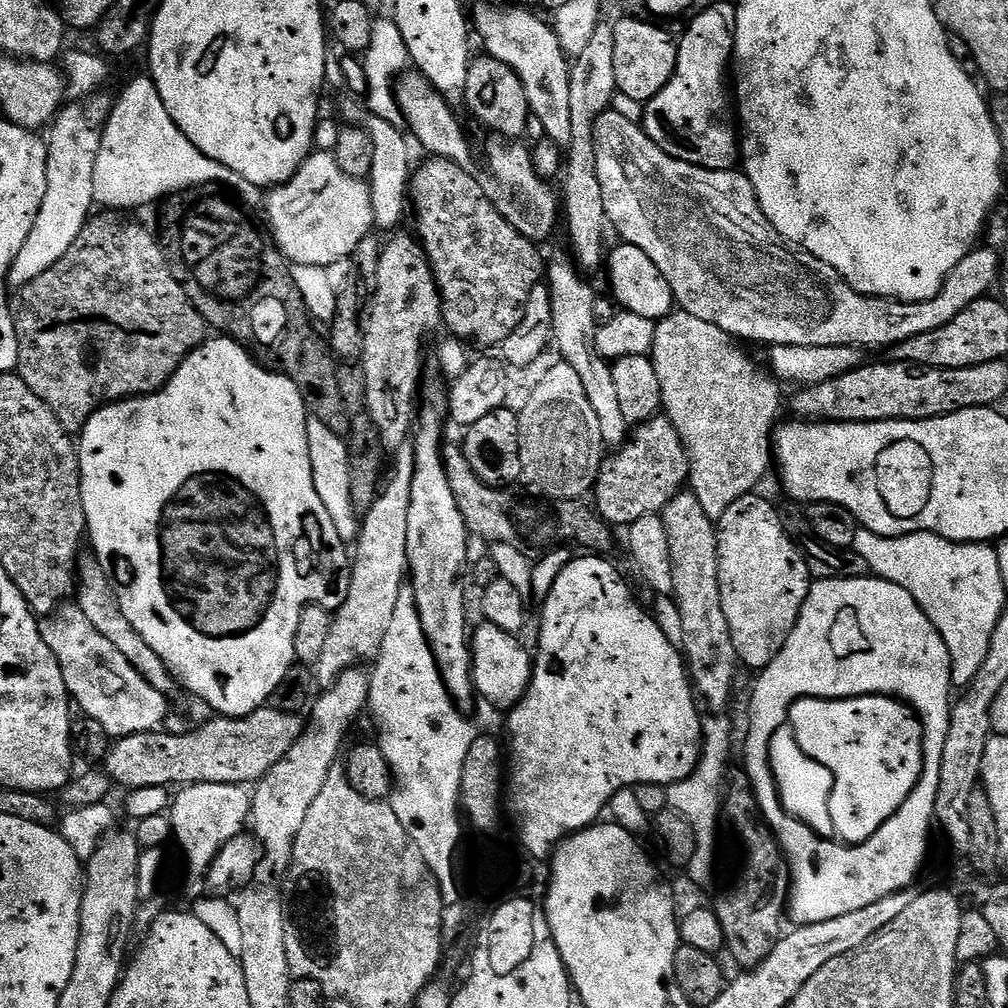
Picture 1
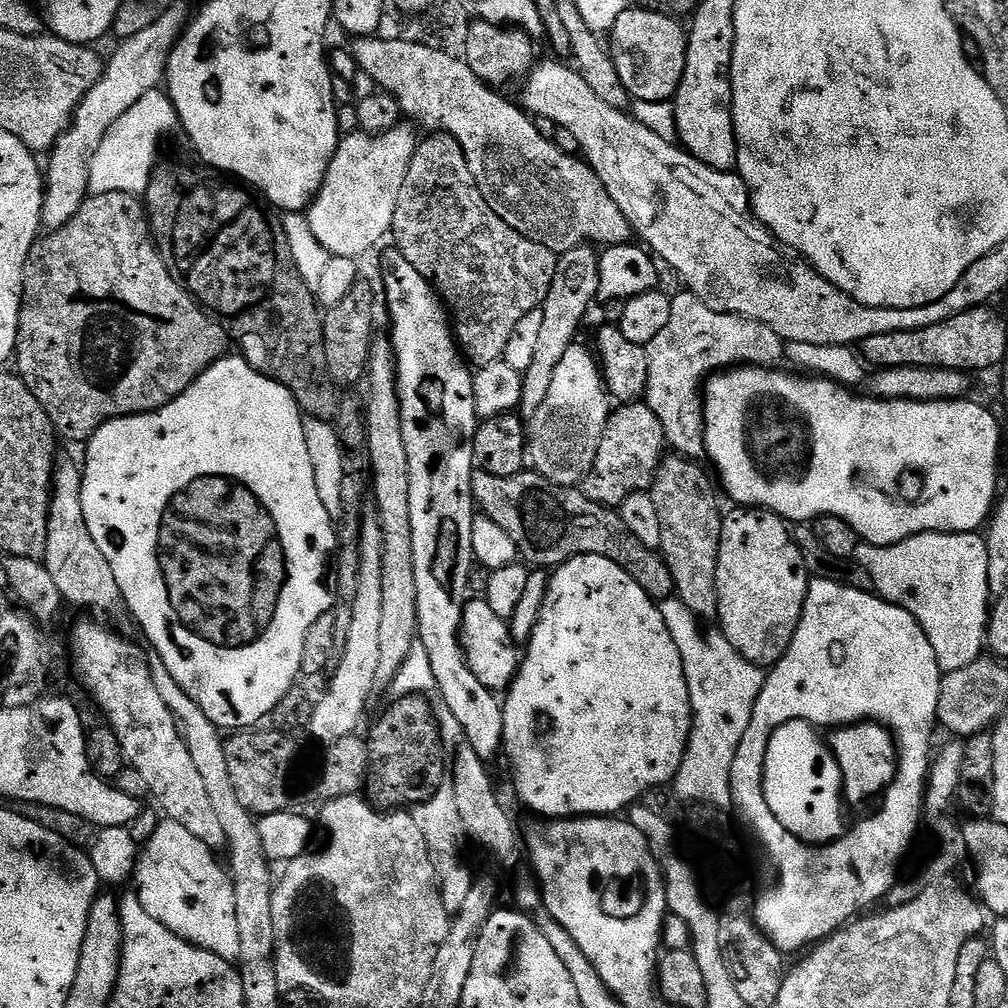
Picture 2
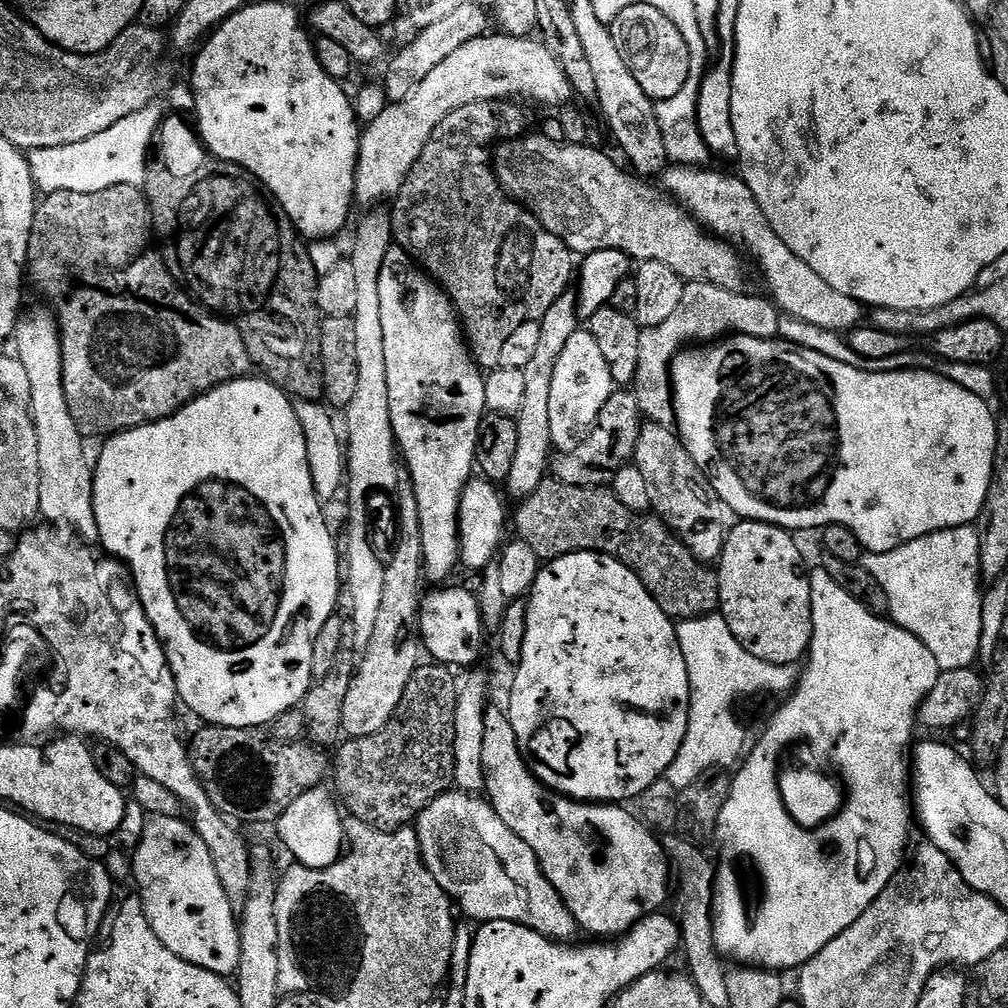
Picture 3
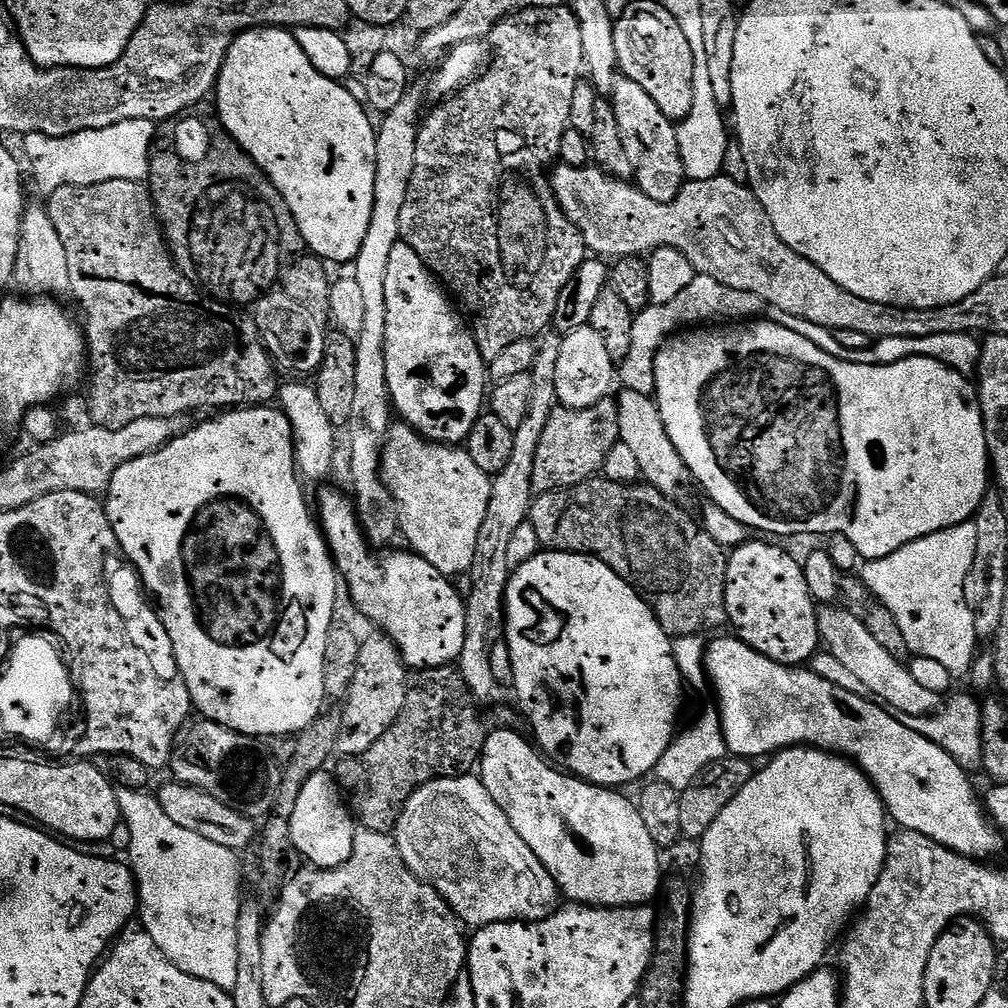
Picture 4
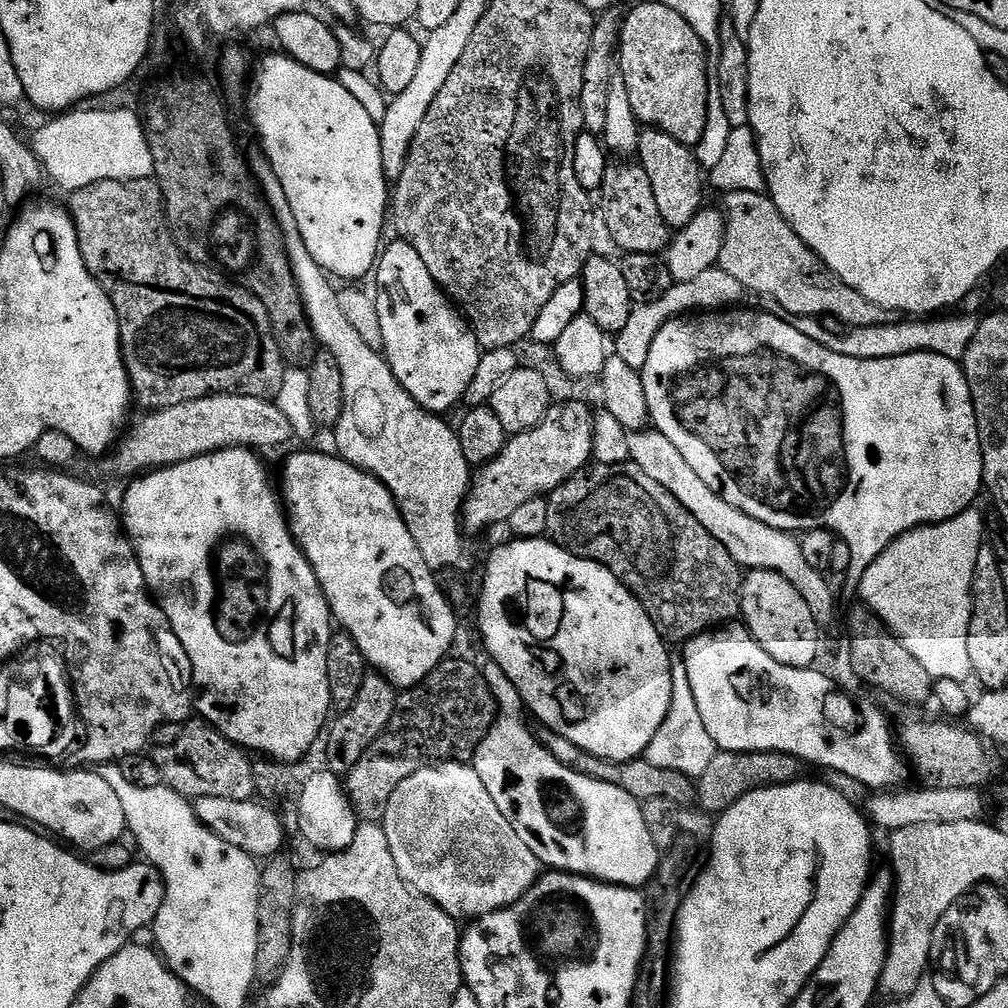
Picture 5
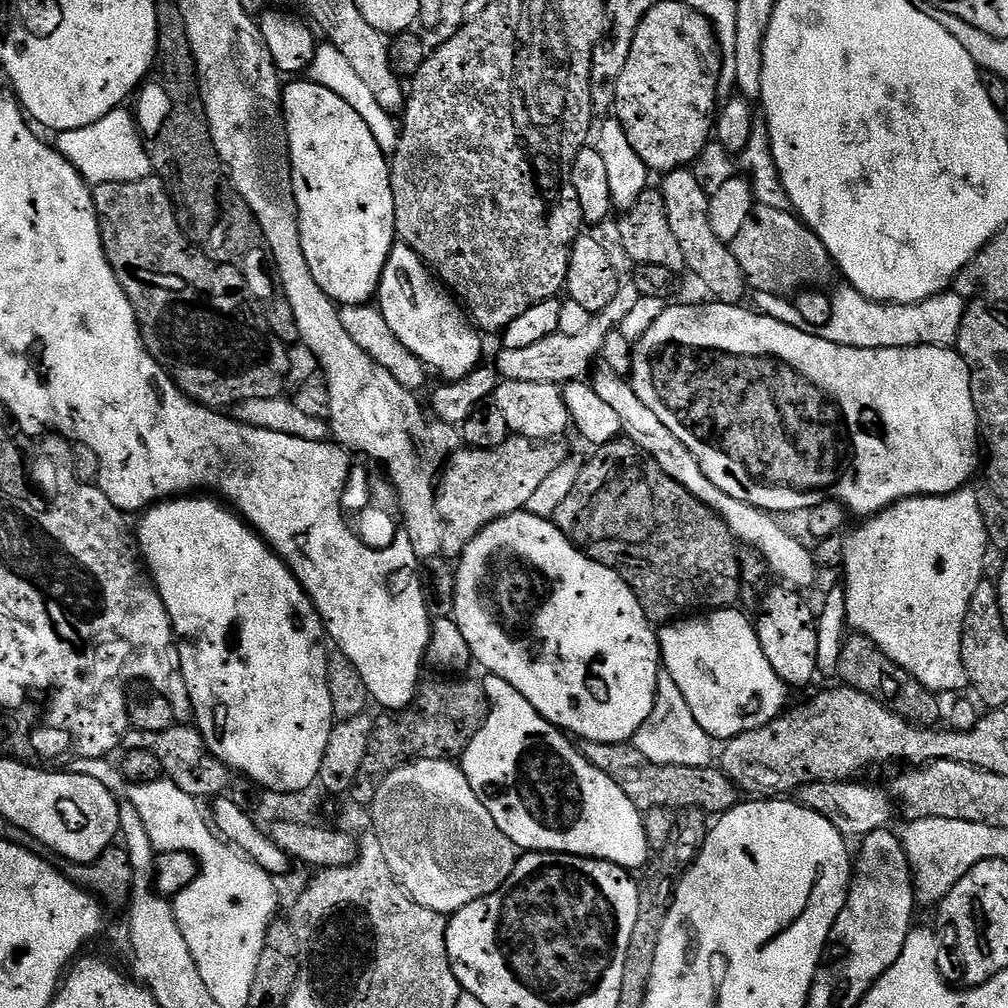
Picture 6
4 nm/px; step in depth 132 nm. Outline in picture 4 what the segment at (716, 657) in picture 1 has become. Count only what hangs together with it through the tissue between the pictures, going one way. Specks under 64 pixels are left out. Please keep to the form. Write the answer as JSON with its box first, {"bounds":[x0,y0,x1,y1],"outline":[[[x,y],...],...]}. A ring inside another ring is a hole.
{"bounds":[615,388,694,502],"outline":[[[624,388],[621,396],[615,397],[618,406],[618,426],[620,443],[625,444],[634,453],[634,459],[640,467],[640,475],[653,488],[658,489],[666,498],[677,502],[688,502],[694,489],[692,474],[682,462],[682,454],[670,442],[670,434],[666,434],[666,422],[662,422],[662,414],[658,410],[655,399],[646,394],[638,394],[635,390]]]}

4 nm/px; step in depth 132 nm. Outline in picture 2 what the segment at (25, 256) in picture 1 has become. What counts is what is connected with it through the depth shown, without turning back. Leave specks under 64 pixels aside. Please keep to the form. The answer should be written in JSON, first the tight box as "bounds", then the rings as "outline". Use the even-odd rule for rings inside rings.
{"bounds":[40,2,190,230],"outline":[[[173,2],[154,26],[146,26],[134,38],[119,41],[116,53],[109,57],[102,78],[86,94],[86,98],[76,108],[72,124],[58,138],[50,150],[46,164],[46,187],[44,190],[44,209],[40,215],[43,227],[55,230],[66,226],[74,214],[84,205],[90,193],[88,183],[92,173],[92,159],[102,146],[106,134],[115,124],[119,124],[122,114],[146,94],[157,91],[165,83],[168,59],[174,46],[184,35],[188,26],[190,11],[184,4]]]}

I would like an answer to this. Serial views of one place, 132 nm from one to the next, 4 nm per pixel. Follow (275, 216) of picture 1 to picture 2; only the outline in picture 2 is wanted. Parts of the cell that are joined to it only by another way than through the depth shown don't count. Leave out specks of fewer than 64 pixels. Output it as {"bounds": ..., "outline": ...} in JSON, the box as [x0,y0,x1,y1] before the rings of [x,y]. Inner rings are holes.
{"bounds":[306,122,418,258],"outline":[[[400,122],[388,132],[369,135],[357,130],[341,139],[320,195],[306,212],[314,237],[331,257],[361,258],[384,235],[387,237],[391,233],[398,194],[402,194],[402,182],[406,182],[410,162],[416,153],[418,135],[415,131],[417,129],[411,123]]]}

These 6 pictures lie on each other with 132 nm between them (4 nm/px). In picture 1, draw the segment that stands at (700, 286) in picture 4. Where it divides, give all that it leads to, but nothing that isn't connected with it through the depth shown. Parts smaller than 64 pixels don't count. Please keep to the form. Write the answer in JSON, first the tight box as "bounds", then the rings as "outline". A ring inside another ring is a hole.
{"bounds":[650,310,781,522],"outline":[[[673,310],[669,316],[664,317],[656,325],[654,334],[654,346],[650,353],[650,359],[654,370],[658,374],[658,386],[662,386],[662,402],[660,403],[663,416],[672,423],[674,430],[678,430],[678,438],[682,438],[684,449],[688,455],[688,484],[690,490],[702,502],[702,510],[713,522],[718,522],[734,502],[743,496],[751,496],[757,491],[760,479],[771,469],[774,464],[774,429],[777,427],[776,415],[780,412],[780,388],[781,385],[767,371],[756,368],[756,364],[743,352],[741,345],[726,330],[714,326],[710,322],[702,322],[702,318],[694,318],[694,314],[683,310]]]}

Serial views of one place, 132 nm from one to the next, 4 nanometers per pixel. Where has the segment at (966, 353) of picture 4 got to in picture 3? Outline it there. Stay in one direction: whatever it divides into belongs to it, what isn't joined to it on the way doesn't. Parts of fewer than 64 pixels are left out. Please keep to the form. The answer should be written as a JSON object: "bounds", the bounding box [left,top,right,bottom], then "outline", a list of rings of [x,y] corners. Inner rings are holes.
{"bounds":[779,317,996,401],"outline":[[[781,317],[779,322],[779,339],[791,342],[794,345],[800,345],[804,349],[817,350],[818,353],[826,355],[828,358],[834,358],[835,361],[846,362],[847,365],[856,367],[863,366],[868,372],[872,373],[890,373],[902,372],[906,369],[923,369],[924,371],[936,372],[940,376],[948,377],[951,381],[958,382],[960,386],[969,390],[972,394],[977,394],[983,400],[991,401],[996,392],[996,382],[992,371],[987,365],[972,363],[950,363],[942,361],[940,358],[929,351],[915,352],[909,350],[902,354],[896,354],[891,358],[882,358],[878,360],[863,361],[858,354],[854,354],[847,341],[837,333],[822,330],[820,327],[810,326],[801,320],[792,317]]]}

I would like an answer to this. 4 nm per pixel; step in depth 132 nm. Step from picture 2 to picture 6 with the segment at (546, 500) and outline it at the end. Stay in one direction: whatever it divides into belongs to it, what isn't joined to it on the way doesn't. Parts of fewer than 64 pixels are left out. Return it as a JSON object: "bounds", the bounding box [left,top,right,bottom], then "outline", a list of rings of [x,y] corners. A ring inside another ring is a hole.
{"bounds":[554,439,742,626],"outline":[[[631,439],[611,440],[609,444],[599,445],[593,452],[596,453],[592,461],[581,467],[570,494],[562,498],[562,504],[556,511],[554,523],[561,536],[594,562],[617,572],[638,598],[646,618],[653,626],[667,625],[691,613],[688,612],[691,608],[715,610],[739,605],[742,560],[736,557],[737,545],[723,519],[695,500],[665,472],[649,466]]]}

